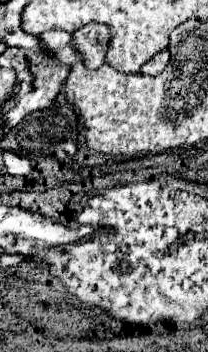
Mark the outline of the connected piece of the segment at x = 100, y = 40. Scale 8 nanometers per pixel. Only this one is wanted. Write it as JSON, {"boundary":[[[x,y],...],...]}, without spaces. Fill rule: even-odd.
{"boundary":[[[89,23],[73,33],[73,45],[81,49],[83,61],[89,69],[97,69],[105,63],[105,51],[109,47],[109,27],[101,23]]]}

